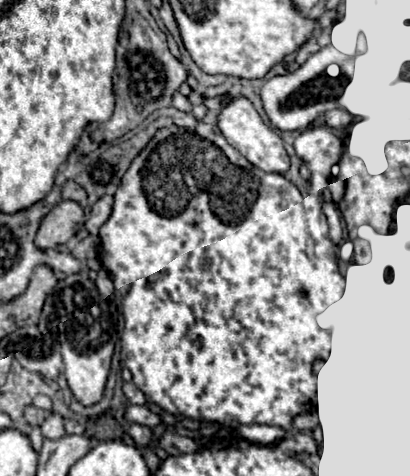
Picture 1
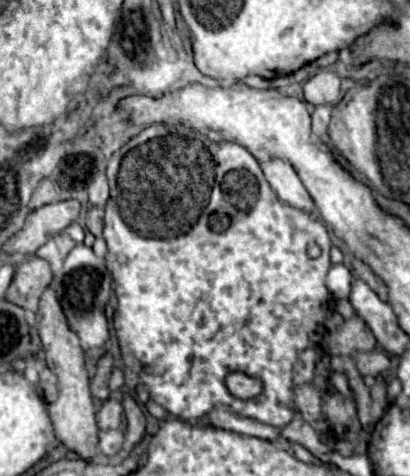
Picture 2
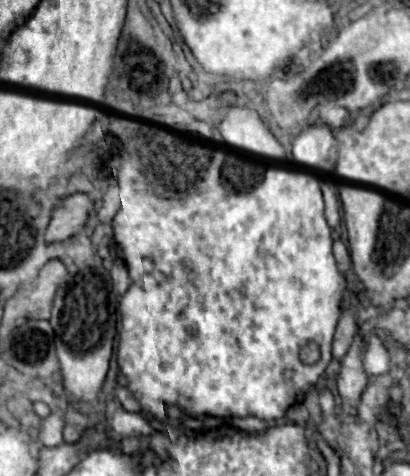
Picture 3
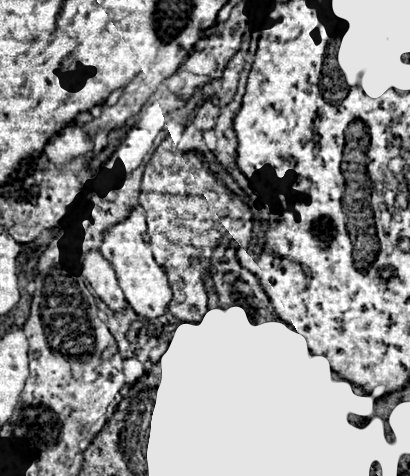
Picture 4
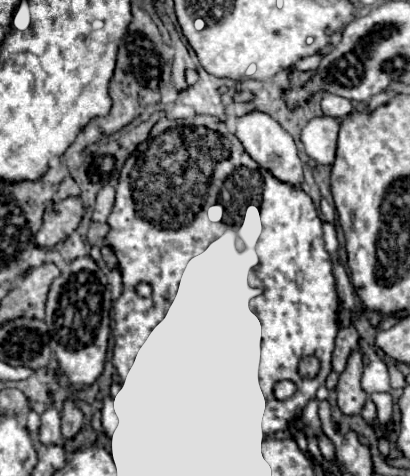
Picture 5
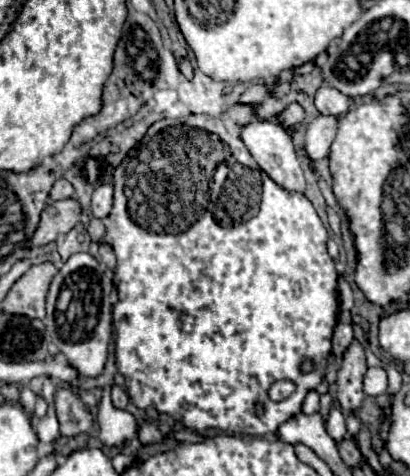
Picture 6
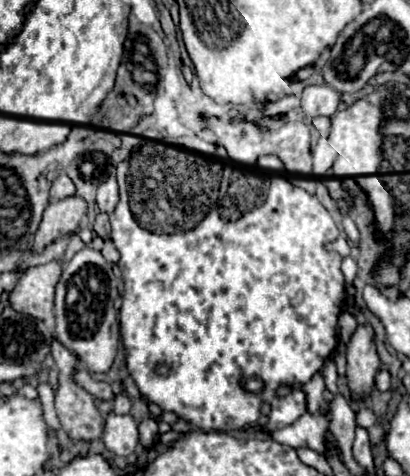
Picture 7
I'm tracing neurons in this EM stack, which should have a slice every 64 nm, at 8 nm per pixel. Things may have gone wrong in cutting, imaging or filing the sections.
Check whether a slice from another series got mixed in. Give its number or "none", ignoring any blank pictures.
4

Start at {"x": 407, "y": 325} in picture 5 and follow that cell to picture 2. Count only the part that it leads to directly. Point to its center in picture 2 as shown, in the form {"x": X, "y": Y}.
{"x": 385, "y": 326}

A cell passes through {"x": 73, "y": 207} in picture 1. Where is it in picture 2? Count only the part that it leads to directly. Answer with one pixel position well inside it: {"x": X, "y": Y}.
{"x": 45, "y": 223}

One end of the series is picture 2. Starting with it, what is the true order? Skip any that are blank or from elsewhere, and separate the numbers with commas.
2, 7, 6, 5, 3, 1

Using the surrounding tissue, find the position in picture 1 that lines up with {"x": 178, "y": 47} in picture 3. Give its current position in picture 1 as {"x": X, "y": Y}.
{"x": 176, "y": 52}

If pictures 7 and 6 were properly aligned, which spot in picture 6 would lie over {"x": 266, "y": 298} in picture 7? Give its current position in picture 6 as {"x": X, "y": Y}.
{"x": 258, "y": 304}

